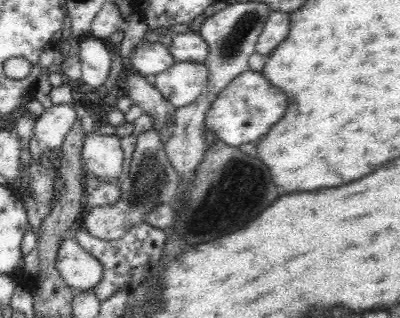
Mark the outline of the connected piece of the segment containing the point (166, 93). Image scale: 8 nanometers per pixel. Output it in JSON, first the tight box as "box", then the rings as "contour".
{"box":[151,62,208,107],"contour":[[[176,62],[162,73],[151,77],[156,91],[174,107],[194,103],[208,83],[208,68],[200,62]]]}

